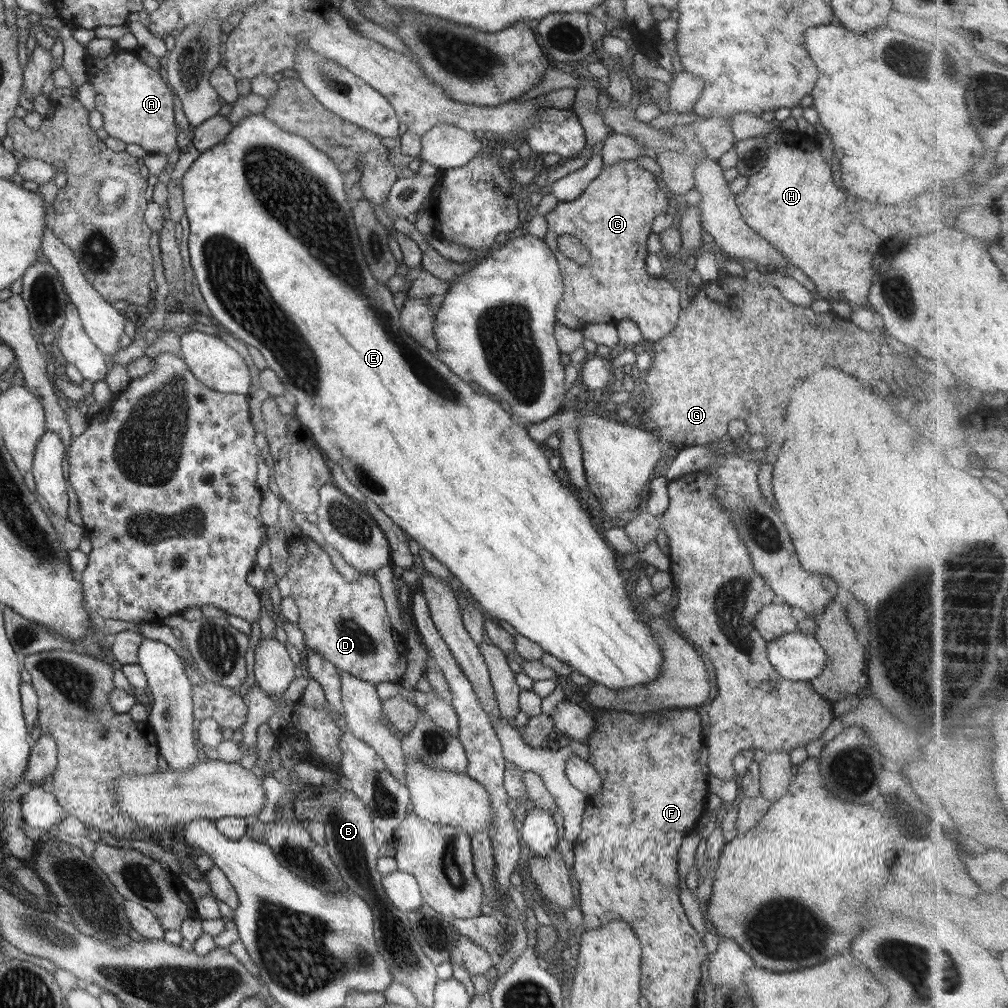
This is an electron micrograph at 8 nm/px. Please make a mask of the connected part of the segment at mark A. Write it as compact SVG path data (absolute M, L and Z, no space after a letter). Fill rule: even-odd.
M113 49L105 58L87 62L87 74L95 93L94 108L102 116L102 128L109 138L121 140L125 145L136 144L146 154L169 155L179 150L175 141L173 121L173 94L170 88L147 68L133 51Z

